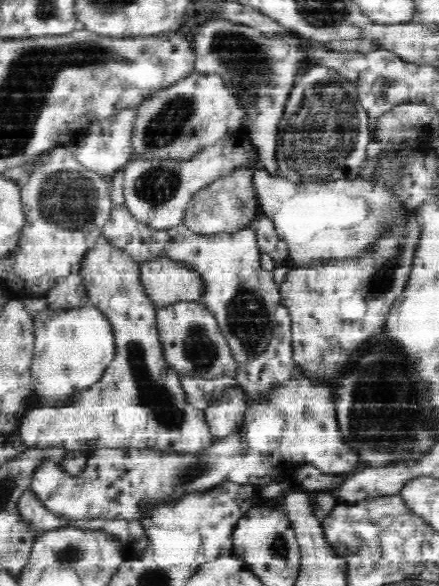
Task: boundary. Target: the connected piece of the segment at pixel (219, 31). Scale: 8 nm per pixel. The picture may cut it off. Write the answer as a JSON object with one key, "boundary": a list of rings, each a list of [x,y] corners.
{"boundary":[[[226,20],[201,23],[199,31],[191,40],[196,60],[197,73],[223,74],[232,86],[233,93],[243,94],[243,104],[249,110],[249,121],[243,125],[242,133],[248,134],[255,146],[256,166],[277,174],[275,160],[278,143],[278,122],[296,77],[301,74],[303,61],[309,57],[299,38],[267,37],[257,29]]]}

